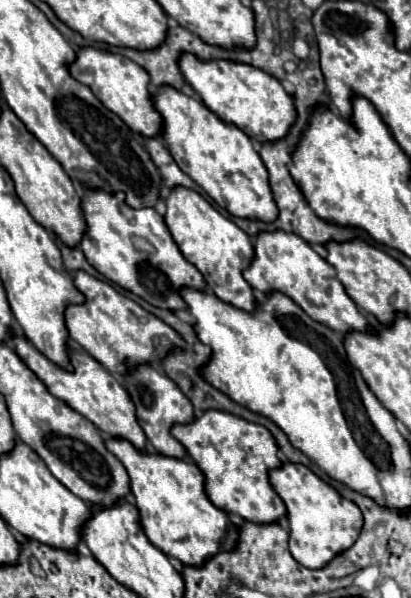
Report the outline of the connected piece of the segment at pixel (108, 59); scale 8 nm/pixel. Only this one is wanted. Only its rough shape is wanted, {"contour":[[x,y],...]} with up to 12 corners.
{"contour":[[81,47],[69,73],[135,133],[157,137],[149,75]]}

